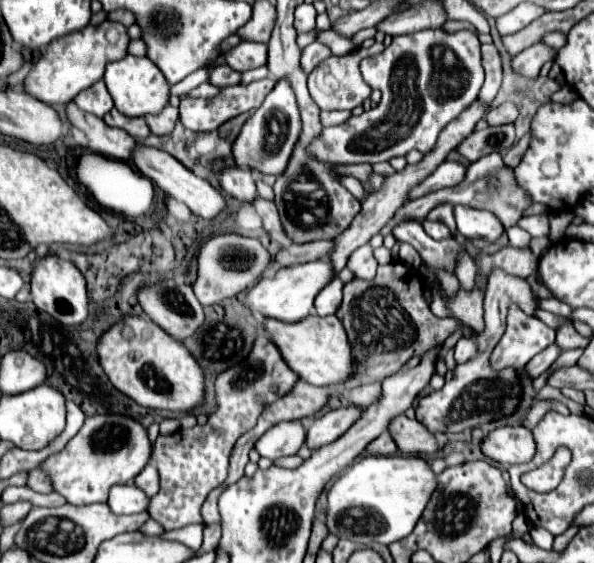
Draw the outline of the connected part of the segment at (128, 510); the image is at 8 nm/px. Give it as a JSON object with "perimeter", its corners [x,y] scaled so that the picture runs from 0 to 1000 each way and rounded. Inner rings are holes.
{"perimeter":[[[214,856],[187,867],[180,895],[194,913],[231,913],[247,902],[251,885],[234,863],[227,863],[227,856]]]}

